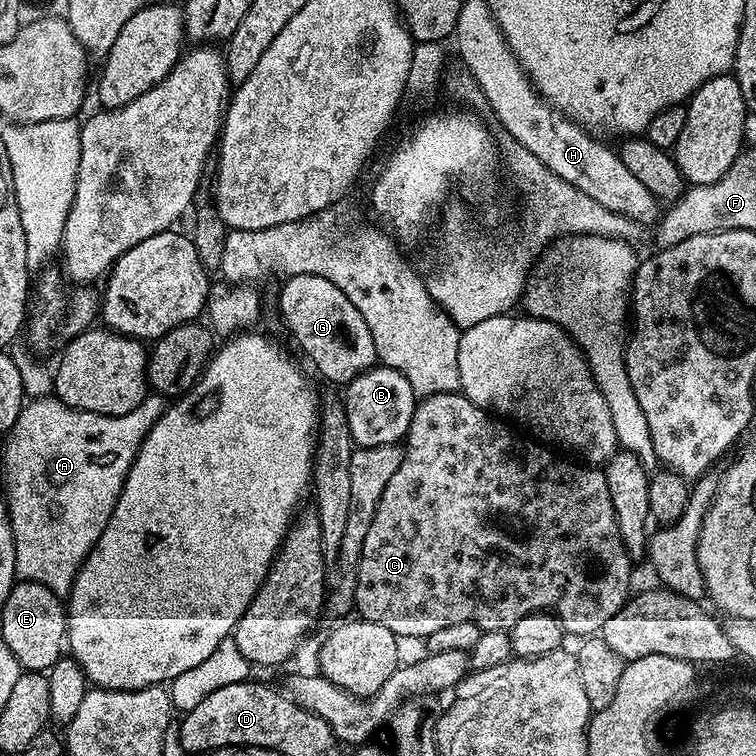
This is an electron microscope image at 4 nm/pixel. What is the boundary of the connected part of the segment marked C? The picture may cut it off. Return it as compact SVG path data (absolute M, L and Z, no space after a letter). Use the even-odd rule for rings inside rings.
M461 391L426 396L417 403L406 435L404 457L398 470L394 470L390 477L390 482L386 482L386 490L382 490L378 510L374 510L374 522L370 522L366 542L362 542L362 554L356 567L354 605L359 619L378 622L378 626L386 626L386 630L398 638L427 638L434 634L434 630L443 630L446 626L454 626L456 622L472 622L481 632L508 632L514 622L518 622L518 618L526 618L526 614L551 612L558 617L565 633L572 635L573 632L576 638L587 638L597 635L600 627L609 618L614 618L614 614L618 614L620 607L630 598L628 583L632 580L633 561L618 534L614 502L610 502L610 490L606 490L603 471L584 462L571 464L555 456L551 447L535 439L523 440L515 436L507 426L503 419L494 418L487 408L472 404L470 398L466 398Z

